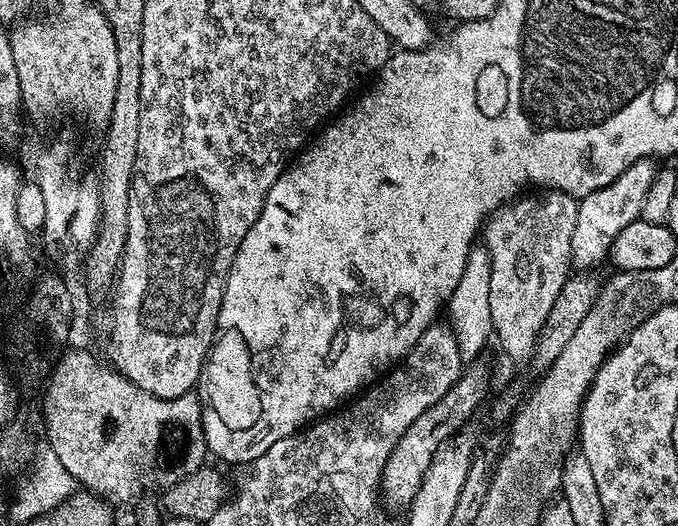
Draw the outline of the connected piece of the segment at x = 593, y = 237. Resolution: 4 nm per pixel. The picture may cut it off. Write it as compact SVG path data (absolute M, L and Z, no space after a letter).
M651 159L639 160L630 165L610 186L602 186L586 194L578 203L578 219L574 222L574 238L570 241L572 267L576 270L596 270L600 263L609 259L614 238L630 222L640 219L642 202L646 202L646 190L654 182L658 168Z

